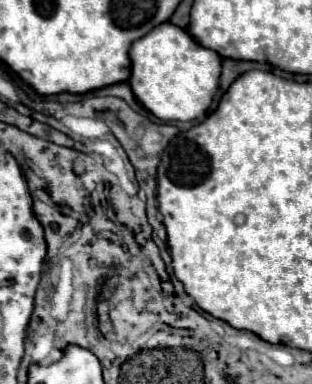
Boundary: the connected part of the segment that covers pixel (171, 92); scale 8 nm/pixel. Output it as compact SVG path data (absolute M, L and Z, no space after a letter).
M171 22L155 26L149 34L133 42L131 50L131 78L135 98L161 120L197 120L203 118L219 88L221 56L215 50L205 50L191 34Z

